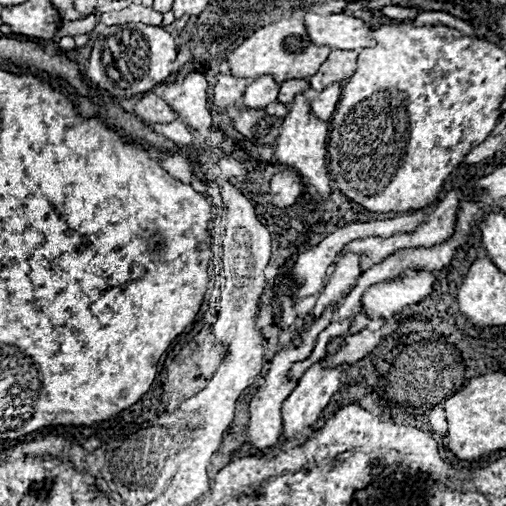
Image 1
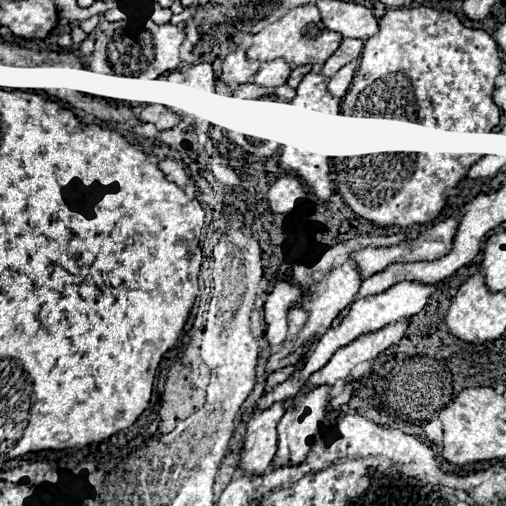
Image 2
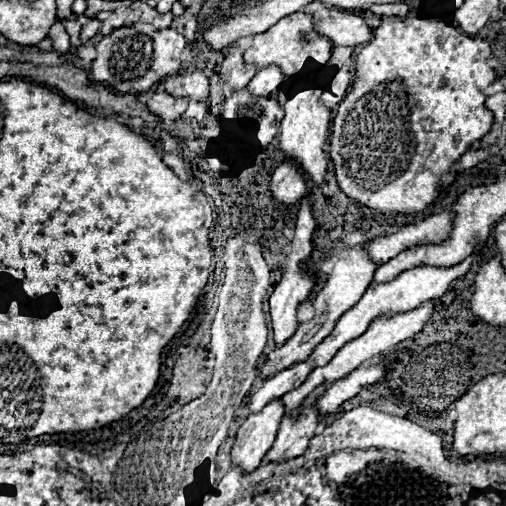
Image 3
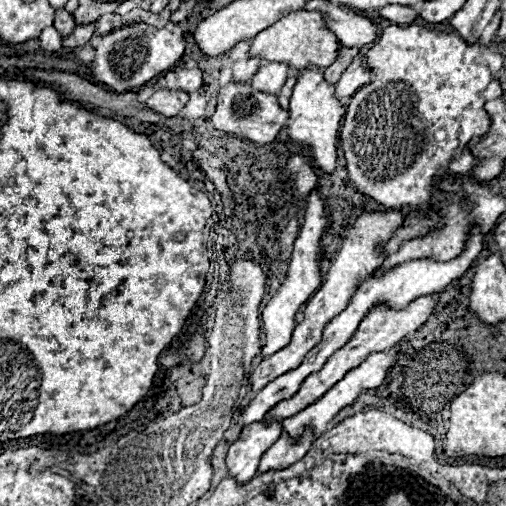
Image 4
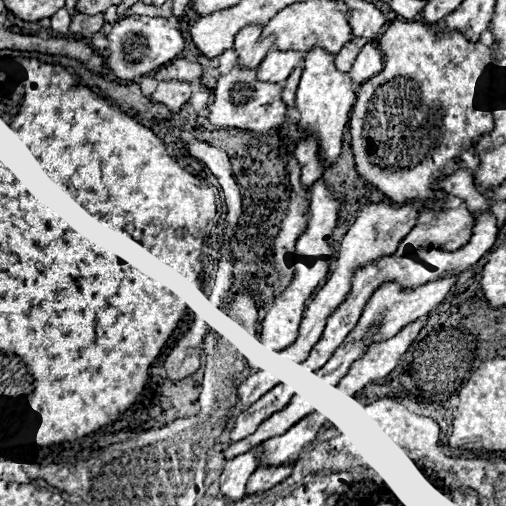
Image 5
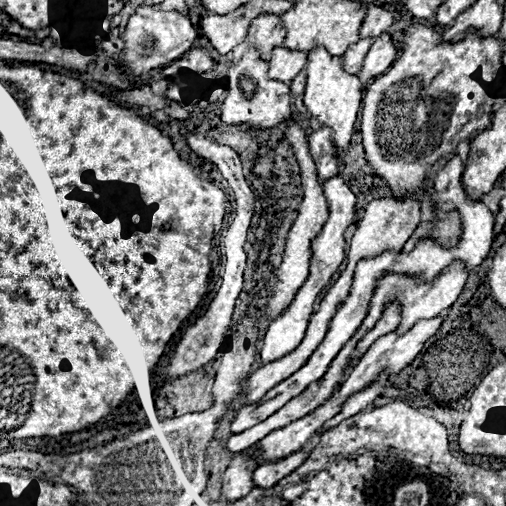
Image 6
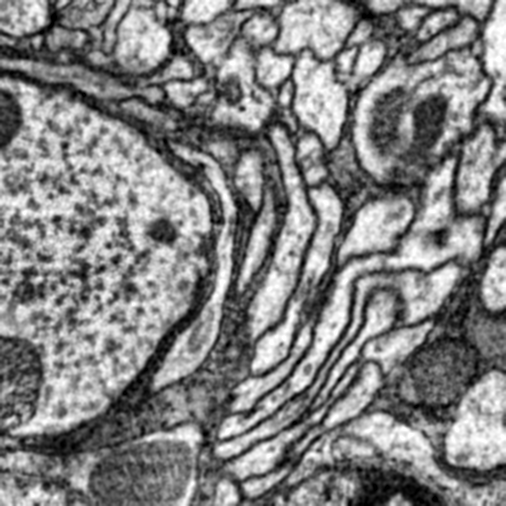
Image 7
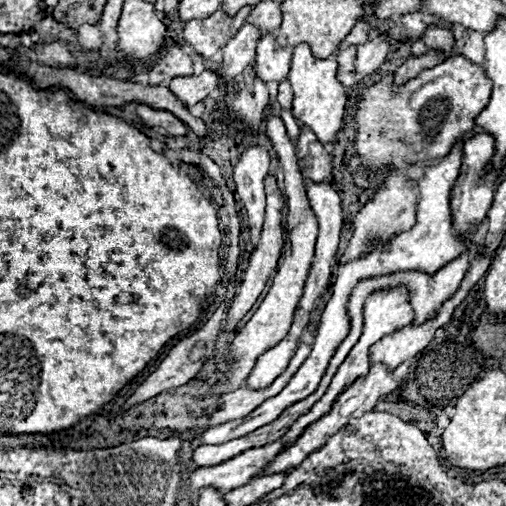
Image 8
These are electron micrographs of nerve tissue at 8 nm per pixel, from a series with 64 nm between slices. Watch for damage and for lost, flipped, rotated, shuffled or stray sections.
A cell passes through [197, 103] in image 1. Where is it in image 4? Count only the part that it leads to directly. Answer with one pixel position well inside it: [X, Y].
[185, 80]

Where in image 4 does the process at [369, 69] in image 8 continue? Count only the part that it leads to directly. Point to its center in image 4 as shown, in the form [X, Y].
[358, 74]

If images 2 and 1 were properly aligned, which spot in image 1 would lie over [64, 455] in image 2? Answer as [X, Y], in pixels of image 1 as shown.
[74, 430]

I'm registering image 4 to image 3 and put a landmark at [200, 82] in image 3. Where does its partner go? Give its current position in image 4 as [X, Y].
[198, 82]

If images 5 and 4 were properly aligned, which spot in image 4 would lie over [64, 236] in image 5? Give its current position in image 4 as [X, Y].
[73, 226]

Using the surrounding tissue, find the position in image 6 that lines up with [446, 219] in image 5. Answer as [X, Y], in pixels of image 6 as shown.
[442, 219]

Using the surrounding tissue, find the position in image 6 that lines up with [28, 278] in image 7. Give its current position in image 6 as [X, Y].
[17, 284]

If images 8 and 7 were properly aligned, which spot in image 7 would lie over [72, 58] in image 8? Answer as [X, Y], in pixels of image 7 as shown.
[79, 60]

